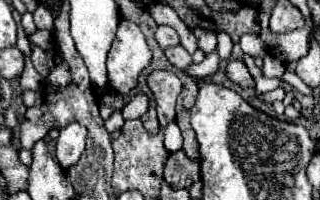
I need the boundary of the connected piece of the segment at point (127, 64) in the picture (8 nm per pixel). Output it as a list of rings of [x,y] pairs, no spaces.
[[[123,19],[117,29],[117,39],[113,41],[107,57],[109,85],[123,95],[129,95],[139,81],[143,69],[149,67],[153,53],[141,33],[141,29]]]

